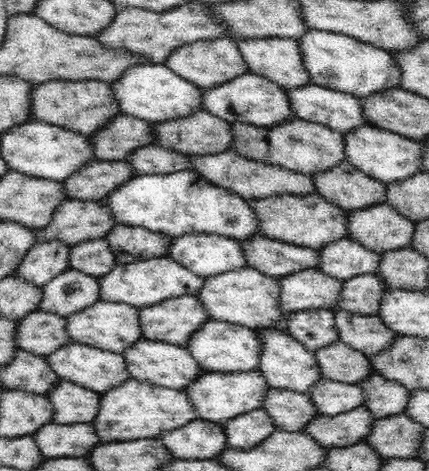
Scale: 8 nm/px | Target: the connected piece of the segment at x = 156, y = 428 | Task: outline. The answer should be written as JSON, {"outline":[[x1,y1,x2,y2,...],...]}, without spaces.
{"outline":[[130,378,124,383,101,393,98,413,91,424,102,442,130,441,140,438,156,438,165,431,182,427,189,421,198,419,189,397,183,390,160,387,153,383]]}

